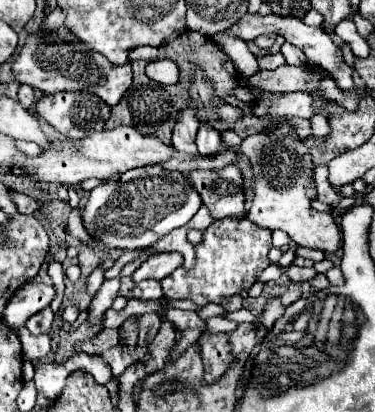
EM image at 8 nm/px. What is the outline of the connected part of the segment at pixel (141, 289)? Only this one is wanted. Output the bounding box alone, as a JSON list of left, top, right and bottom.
[132,279,164,301]

